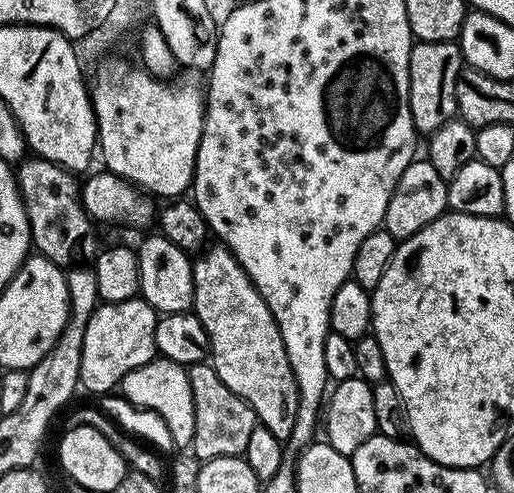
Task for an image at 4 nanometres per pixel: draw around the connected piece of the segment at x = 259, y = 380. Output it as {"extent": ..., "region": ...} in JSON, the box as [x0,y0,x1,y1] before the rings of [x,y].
{"extent":[193,244,299,440],"region":[[[222,244],[214,245],[208,245],[193,262],[195,285],[193,313],[199,317],[209,336],[211,345],[209,361],[215,367],[217,376],[221,376],[223,383],[249,404],[261,425],[269,428],[273,436],[285,440],[293,432],[293,423],[297,421],[299,393],[293,368],[289,364],[289,356],[285,352],[285,344],[281,340],[281,332],[277,328],[277,320],[273,320],[273,312],[269,312],[265,300],[257,292],[257,288],[251,283],[249,276],[231,251]]]}

